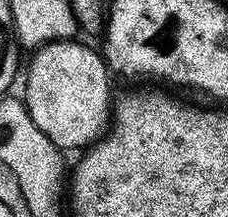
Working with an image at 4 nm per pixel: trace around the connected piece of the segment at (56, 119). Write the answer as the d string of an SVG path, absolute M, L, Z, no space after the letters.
M65 40L63 42L48 42L31 55L32 63L27 63L24 78L24 94L22 101L28 107L34 124L42 131L53 144L61 151L83 151L92 146L100 138L104 137L109 125L112 107L114 105L114 93L108 83L110 71L108 63L99 53L96 54L88 46L83 46L80 40Z

